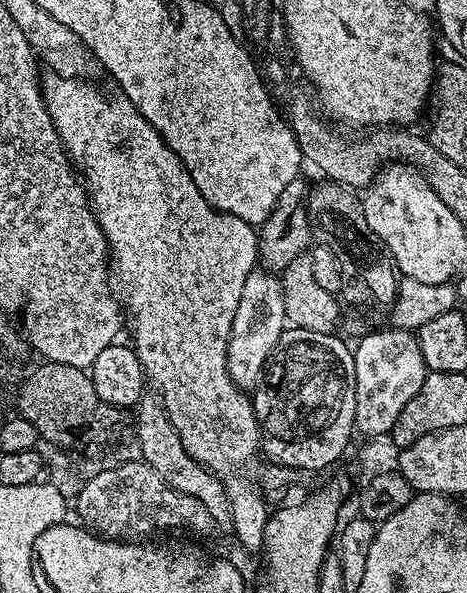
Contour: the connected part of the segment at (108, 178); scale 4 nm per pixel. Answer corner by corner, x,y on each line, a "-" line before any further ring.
49,75
43,81
43,96
45,106
51,115
51,123
61,140
61,146
65,148
65,153
69,156
70,162
79,174
86,193
89,194
89,206
93,208
95,219
103,231
106,243
109,244
109,276
111,278
111,289
115,294
122,310
127,314
127,329
133,332
133,341
131,347
137,353
137,358
141,364
148,384
154,385
156,396
163,404
166,414
169,416
175,431
178,433
178,439
182,441
187,455
191,459
198,461
212,473
214,476
223,479
226,493
229,496
231,528
237,532
237,541
245,549
261,549
263,535
265,534
265,523
269,519
270,510
267,508
267,502
261,496
260,488
253,485
245,477
240,477
237,472
252,459
258,456
261,448
261,428
257,426
257,416
253,410
253,403
250,394
246,390
238,389
237,384
231,379
227,371
227,343
231,335
231,323
235,323
235,311
239,307
239,295
243,295
243,287
247,283
247,275
251,275
255,266
258,264
257,255
257,229
247,222
239,219
230,213
220,213
212,205
203,199
199,187
191,179
191,175
183,167
183,163
167,147
161,136
143,119
141,112
135,108
123,95
117,97
105,98
95,86
80,85
80,80
66,80
63,77

